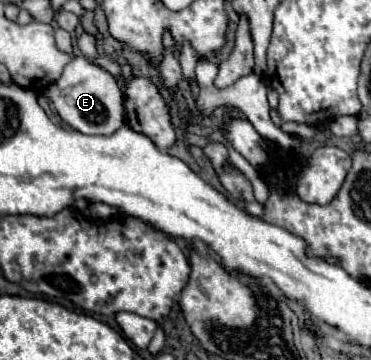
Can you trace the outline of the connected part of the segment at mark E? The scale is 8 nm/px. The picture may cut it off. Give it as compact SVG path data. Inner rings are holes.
M74 56L66 64L62 76L54 84L50 84L44 94L52 100L60 118L82 134L110 136L124 124L122 88L118 86L116 78L110 72L90 62L86 56Z

